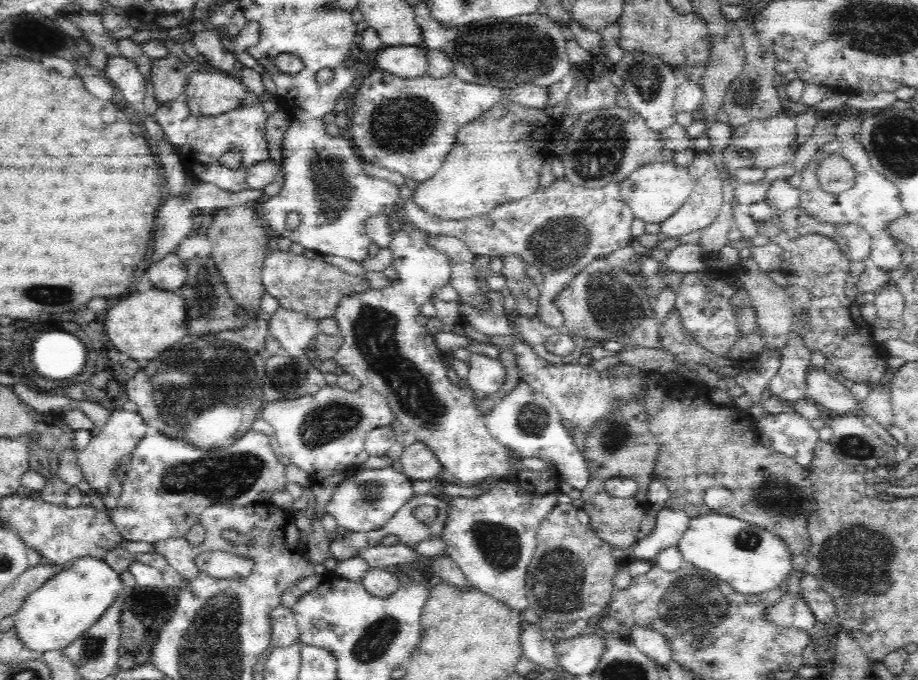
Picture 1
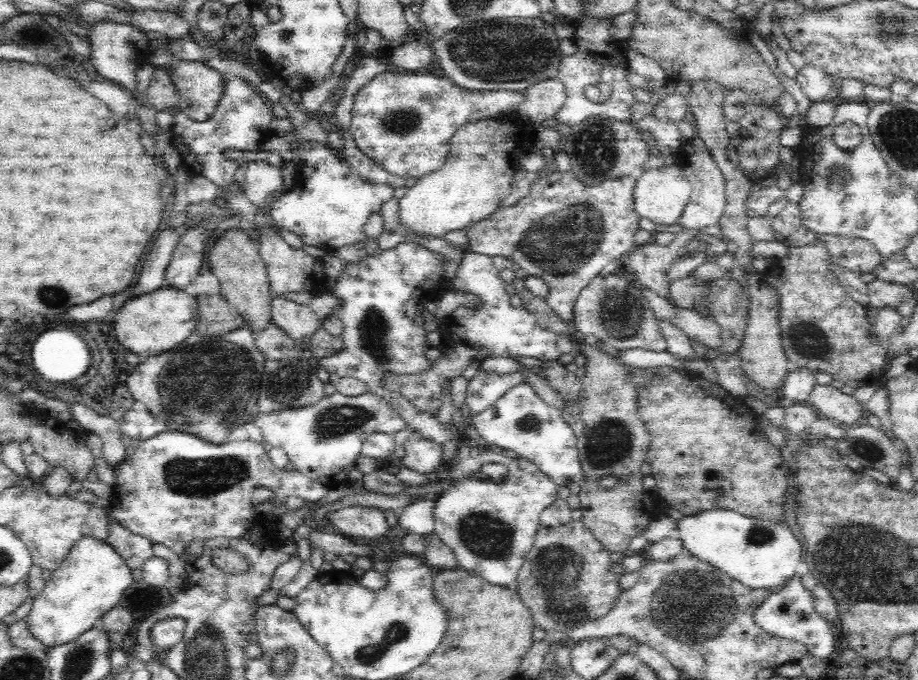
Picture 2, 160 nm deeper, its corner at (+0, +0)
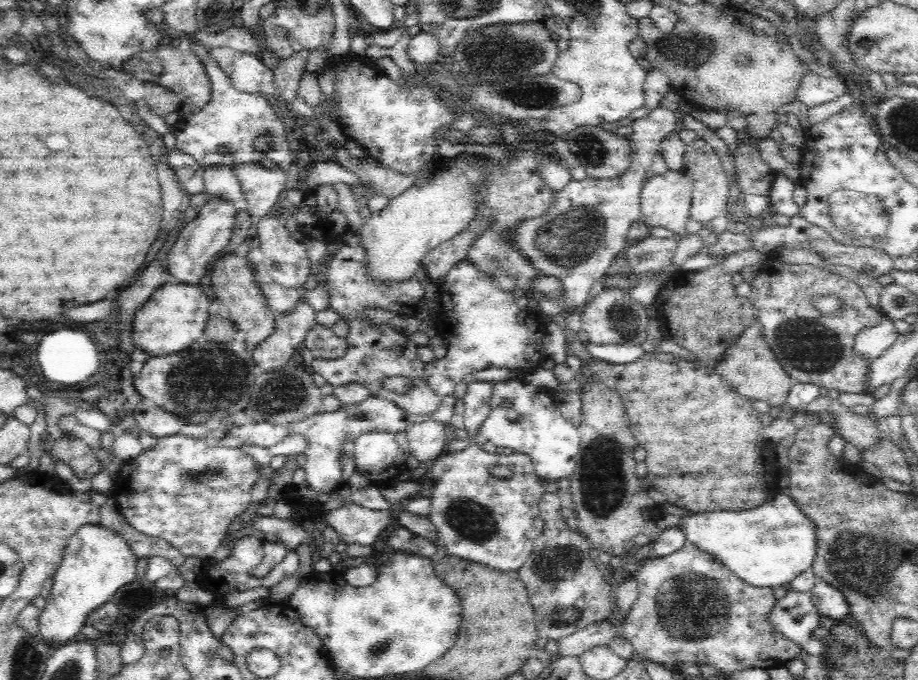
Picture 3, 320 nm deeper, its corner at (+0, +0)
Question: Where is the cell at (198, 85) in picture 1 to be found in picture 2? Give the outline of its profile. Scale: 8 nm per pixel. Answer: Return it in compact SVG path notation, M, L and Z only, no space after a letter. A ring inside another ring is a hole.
M174 58L167 66L179 96L179 111L192 120L208 120L224 90L223 74L202 61Z

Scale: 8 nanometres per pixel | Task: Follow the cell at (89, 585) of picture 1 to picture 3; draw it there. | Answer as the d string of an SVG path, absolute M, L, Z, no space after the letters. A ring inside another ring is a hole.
M82 524L66 543L51 597L40 615L38 636L48 644L60 645L80 636L86 616L108 602L118 588L135 580L137 562L138 557L121 534L100 524Z

